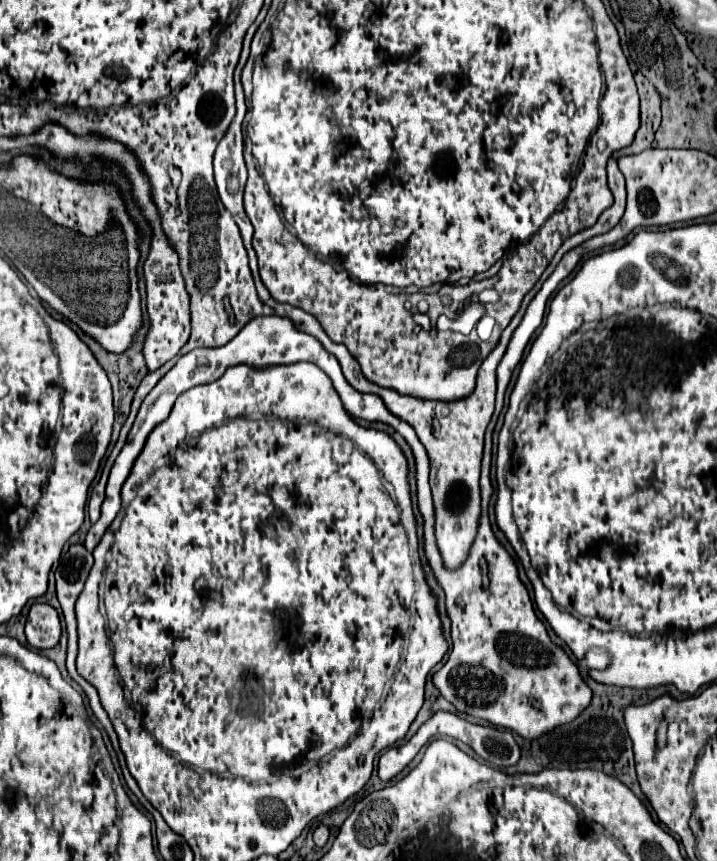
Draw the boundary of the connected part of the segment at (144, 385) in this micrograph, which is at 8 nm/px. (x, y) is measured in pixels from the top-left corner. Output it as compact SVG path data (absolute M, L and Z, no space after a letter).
M157 370L155 372L149 372L143 380L141 380L141 384L139 384L139 388L137 388L137 392L135 392L135 398L133 398L133 404L131 404L131 416L135 416L135 412L139 410L139 406L141 406L141 402L143 402L143 398L155 388L155 384L161 380L161 376L157 374Z

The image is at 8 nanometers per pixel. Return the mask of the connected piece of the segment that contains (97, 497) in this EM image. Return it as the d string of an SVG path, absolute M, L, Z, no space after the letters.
M99 482L93 488L91 500L89 500L89 518L91 518L91 522L97 522L99 520L99 510L101 510L103 498L105 498L105 482Z

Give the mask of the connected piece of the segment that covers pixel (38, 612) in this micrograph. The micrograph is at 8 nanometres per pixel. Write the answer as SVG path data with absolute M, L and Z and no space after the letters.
M33 604L25 624L27 642L37 650L55 648L61 638L61 622L59 614L49 604Z

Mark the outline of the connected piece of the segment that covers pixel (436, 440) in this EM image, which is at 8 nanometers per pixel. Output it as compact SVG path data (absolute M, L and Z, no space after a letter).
M289 306L287 316L297 330L315 336L323 348L333 354L347 378L347 382L357 388L359 392L371 392L379 394L387 408L411 424L421 440L421 444L427 450L427 456L431 460L431 472L429 472L429 484L433 490L433 506L435 506L435 536L437 536L437 548L443 558L443 566L447 570L459 568L463 560L467 560L467 552L475 540L475 532L479 526L479 512L481 512L481 490L479 490L479 472L481 472L481 458L483 458L483 436L487 430L487 424L495 410L495 392L497 392L497 380L495 370L497 364L505 352L505 348L495 348L485 362L479 368L477 376L477 388L471 396L455 400L455 402L439 402L439 400L415 400L413 396L399 396L399 392L391 392L389 388L379 388L377 384L371 384L359 368L359 362L349 354L349 350L343 344L333 342L317 318L303 312L301 308Z

